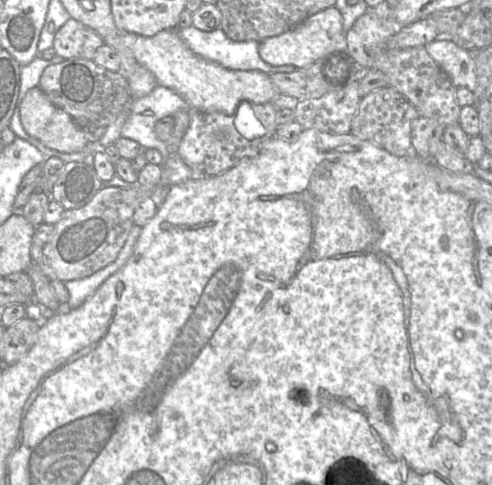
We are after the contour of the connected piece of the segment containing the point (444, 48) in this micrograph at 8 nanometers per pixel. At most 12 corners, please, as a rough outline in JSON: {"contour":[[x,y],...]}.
{"contour":[[446,36],[424,48],[455,87],[475,90],[467,50]]}

